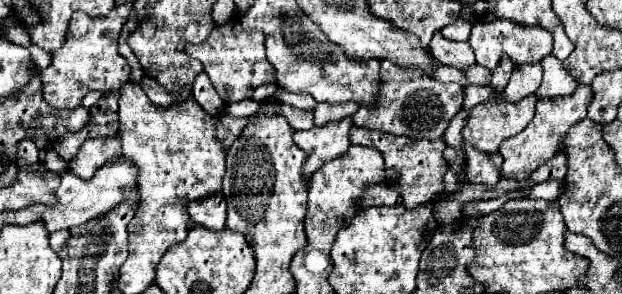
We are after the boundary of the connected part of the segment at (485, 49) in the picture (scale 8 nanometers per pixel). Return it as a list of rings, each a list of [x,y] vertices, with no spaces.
[[[496,19],[490,22],[476,22],[471,29],[468,43],[477,57],[477,64],[489,67],[493,71],[501,63],[503,55],[507,55],[515,65],[541,63],[541,59],[551,53],[553,37],[549,31],[541,27],[521,27],[519,23],[513,23],[509,19]]]

